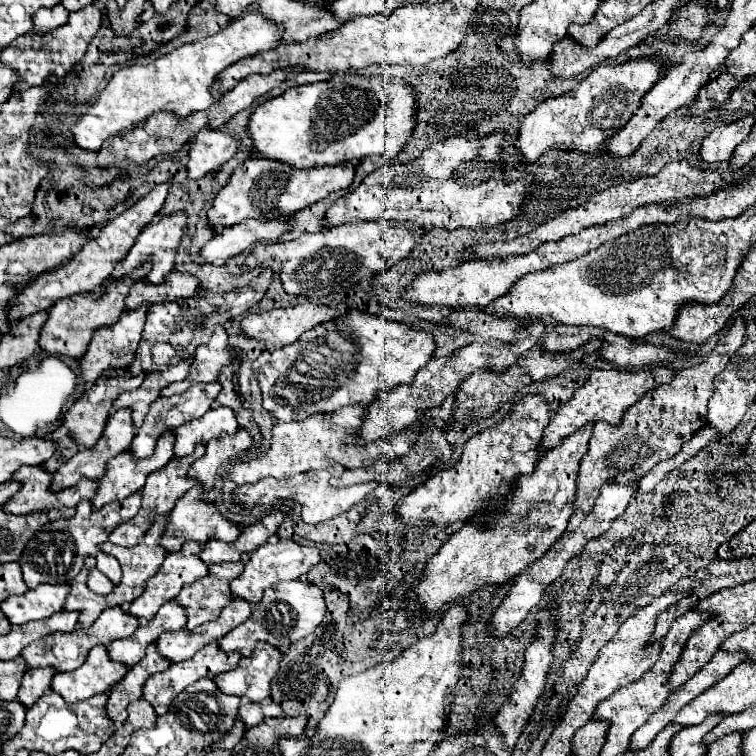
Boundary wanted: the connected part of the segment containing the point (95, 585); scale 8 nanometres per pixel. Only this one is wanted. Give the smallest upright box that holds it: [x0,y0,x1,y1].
[88,569,116,595]

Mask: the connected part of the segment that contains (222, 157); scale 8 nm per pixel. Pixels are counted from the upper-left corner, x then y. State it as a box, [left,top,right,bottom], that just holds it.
[188,127,240,179]

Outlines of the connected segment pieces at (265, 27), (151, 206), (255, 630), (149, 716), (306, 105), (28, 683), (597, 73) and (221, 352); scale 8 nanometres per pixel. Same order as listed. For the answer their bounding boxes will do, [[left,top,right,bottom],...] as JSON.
[[70,11,282,151],[10,181,172,321],[218,581,326,657],[126,699,158,745],[250,73,416,167],[18,667,56,707],[518,57,660,163],[182,333,240,387]]

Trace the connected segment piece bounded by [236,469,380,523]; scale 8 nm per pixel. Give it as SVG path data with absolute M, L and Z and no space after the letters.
M320 469L320 471L306 471L306 473L298 473L286 479L260 479L258 483L252 485L242 485L236 489L236 499L240 503L270 503L274 499L294 499L302 505L302 519L304 523L320 523L320 521L328 521L334 519L346 511L350 511L354 505L358 505L360 501L364 501L366 497L370 497L374 493L374 489L380 485L376 481L368 481L368 483L360 483L360 485L352 485L352 487L332 487L330 485L330 469Z

